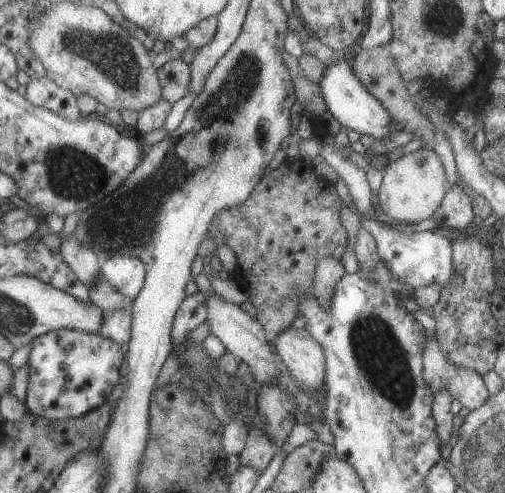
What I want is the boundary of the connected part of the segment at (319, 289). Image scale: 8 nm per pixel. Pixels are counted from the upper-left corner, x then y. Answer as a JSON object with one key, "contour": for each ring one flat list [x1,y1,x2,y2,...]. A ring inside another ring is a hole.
{"contour":[[327,256,327,258,319,258,319,264,315,266,315,282,313,282,313,295,317,296,319,306,327,312,331,308,331,298,335,292,335,286,339,284,339,280,345,276,343,264,340,258]]}

